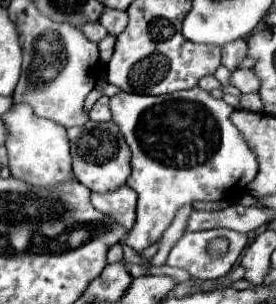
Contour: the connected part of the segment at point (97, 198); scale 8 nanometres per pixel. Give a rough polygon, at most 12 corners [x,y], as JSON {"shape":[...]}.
{"shape":[[128,185],[114,193],[92,193],[92,205],[122,223],[134,225],[136,193]]}

